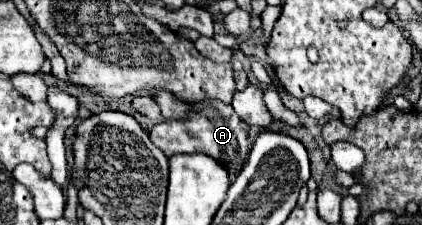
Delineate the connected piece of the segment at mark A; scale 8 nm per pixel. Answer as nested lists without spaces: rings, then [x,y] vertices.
[[[202,100],[202,102],[194,104],[190,118],[186,118],[186,120],[166,120],[166,122],[156,124],[150,130],[150,140],[154,142],[154,146],[164,150],[166,156],[194,154],[194,152],[208,154],[214,160],[222,162],[230,170],[232,178],[238,174],[238,170],[242,170],[242,166],[246,162],[246,154],[250,152],[246,122],[242,122],[238,118],[238,114],[234,112],[234,108],[230,104],[214,102],[214,100]]]

